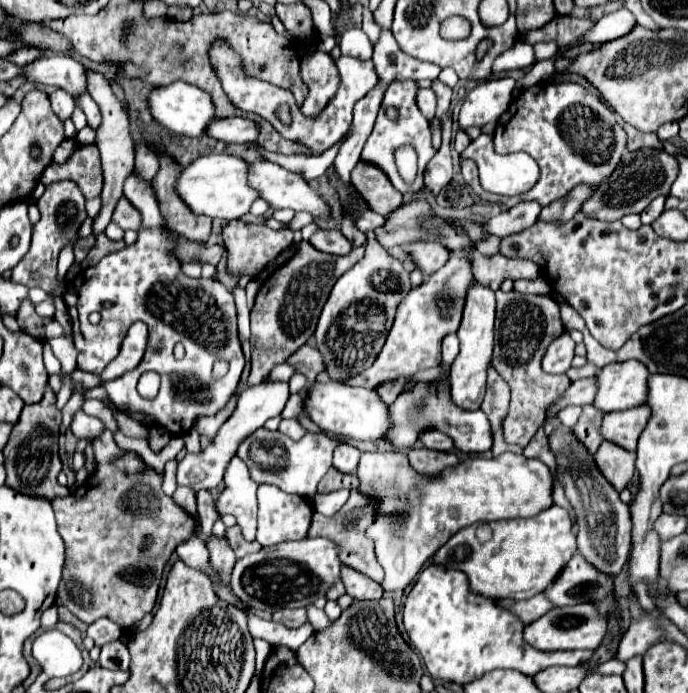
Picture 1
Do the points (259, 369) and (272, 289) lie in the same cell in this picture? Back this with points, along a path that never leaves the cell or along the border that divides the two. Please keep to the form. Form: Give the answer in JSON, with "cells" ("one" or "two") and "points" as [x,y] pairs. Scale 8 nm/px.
{"cells":"one","points":[[267,330]]}

